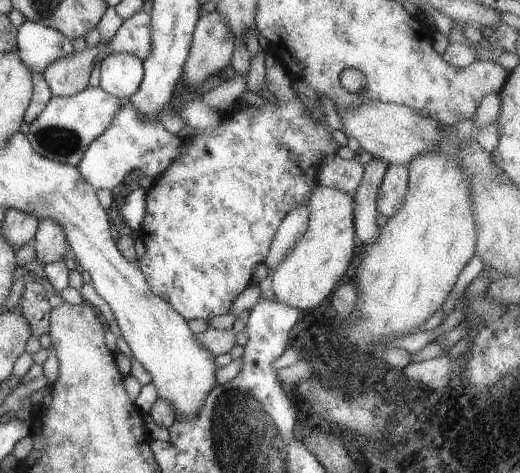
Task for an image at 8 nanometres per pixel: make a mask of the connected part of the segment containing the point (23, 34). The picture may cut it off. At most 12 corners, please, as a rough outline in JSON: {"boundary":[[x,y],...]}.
{"boundary":[[32,21],[17,28],[30,73],[75,50],[62,32]]}

